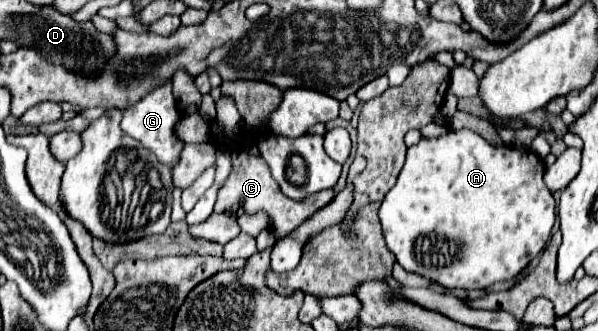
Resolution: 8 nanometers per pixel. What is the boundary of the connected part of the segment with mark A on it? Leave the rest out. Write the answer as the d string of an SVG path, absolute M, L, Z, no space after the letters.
M462 129L462 131L448 131L444 133L442 137L438 139L420 139L416 145L412 145L406 153L406 163L398 175L398 181L396 185L386 193L382 205L380 205L380 211L378 211L378 217L380 217L380 223L382 223L382 233L384 233L384 239L386 239L386 245L388 249L396 255L396 261L408 271L408 273L416 273L424 279L430 279L430 281L436 281L444 287L460 287L460 289L484 289L484 287L490 287L498 281L506 281L506 279L512 279L516 277L546 245L548 237L550 237L550 231L552 231L552 225L554 225L554 197L552 197L552 191L544 185L542 177L544 177L544 161L530 153L530 151L522 151L515 147L509 147L507 145L500 145L499 147L490 145L484 137L476 135L474 131L468 131L468 129Z

